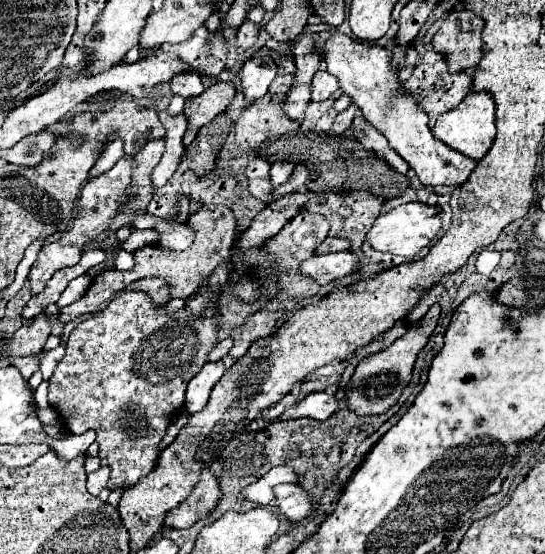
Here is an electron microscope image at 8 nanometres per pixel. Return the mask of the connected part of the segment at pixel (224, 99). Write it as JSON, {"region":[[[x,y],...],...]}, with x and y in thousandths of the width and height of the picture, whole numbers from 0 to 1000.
{"region":[[[396,148],[385,159],[378,159],[367,173],[345,177],[338,188],[338,206],[345,213],[345,235],[338,242],[338,264],[349,264],[349,256],[360,249],[360,238],[382,224],[393,209],[411,202],[429,173],[429,155],[418,148]]]}

